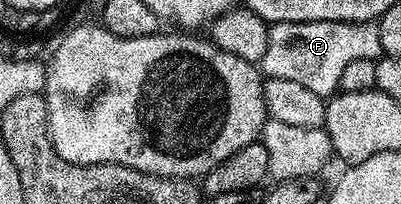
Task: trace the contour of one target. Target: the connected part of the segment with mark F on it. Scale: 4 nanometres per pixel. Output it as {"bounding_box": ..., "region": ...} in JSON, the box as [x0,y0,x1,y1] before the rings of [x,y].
{"bounding_box":[259,21,382,97],"region":[[[303,21],[302,23],[270,23],[267,53],[259,67],[268,78],[296,81],[329,97],[339,88],[339,77],[350,61],[377,59],[382,54],[376,22],[344,23],[343,21]]]}

